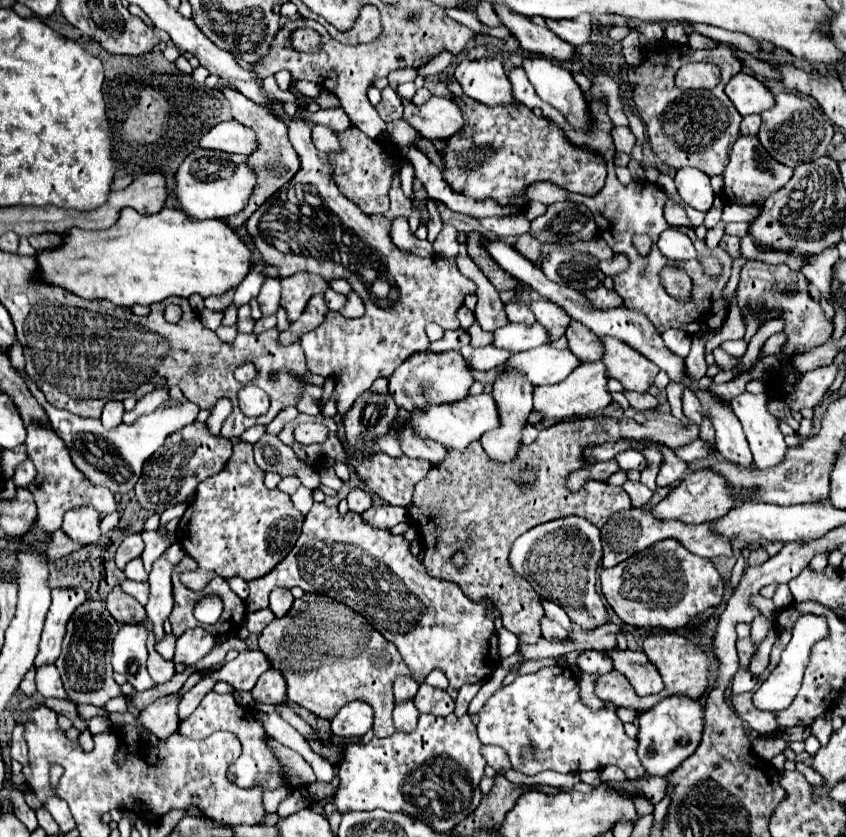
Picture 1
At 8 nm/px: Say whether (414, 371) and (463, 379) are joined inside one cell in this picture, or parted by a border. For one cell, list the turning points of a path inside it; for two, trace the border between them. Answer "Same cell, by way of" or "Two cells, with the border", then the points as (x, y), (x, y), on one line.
Same cell, by way of (439, 379)

